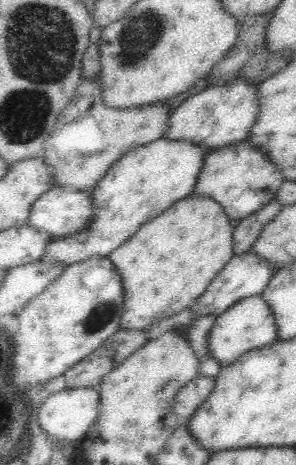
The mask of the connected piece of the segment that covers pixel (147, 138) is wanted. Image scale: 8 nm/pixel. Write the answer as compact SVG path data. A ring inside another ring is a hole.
M94 75L92 77L86 77L83 78L80 81L80 84L78 85L78 88L76 89L76 94L73 96L73 102L69 104L62 114L60 114L59 117L57 117L56 124L54 124L54 128L52 131L52 136L50 136L47 139L47 142L44 144L44 159L52 165L52 168L54 169L54 176L55 176L55 186L72 186L73 188L76 188L76 190L84 190L84 191L92 191L96 188L98 182L104 178L104 175L112 168L112 165L119 159L124 156L130 150L132 147L146 144L147 142L152 142L153 140L156 140L157 138L160 138L166 134L166 130L168 130L168 126L170 126L172 114L175 112L176 108L172 108L170 106L170 98L149 102L140 106L131 106L131 107L113 107L108 106L107 102L104 101L104 95L103 95L103 86L102 83L100 83L99 76Z

